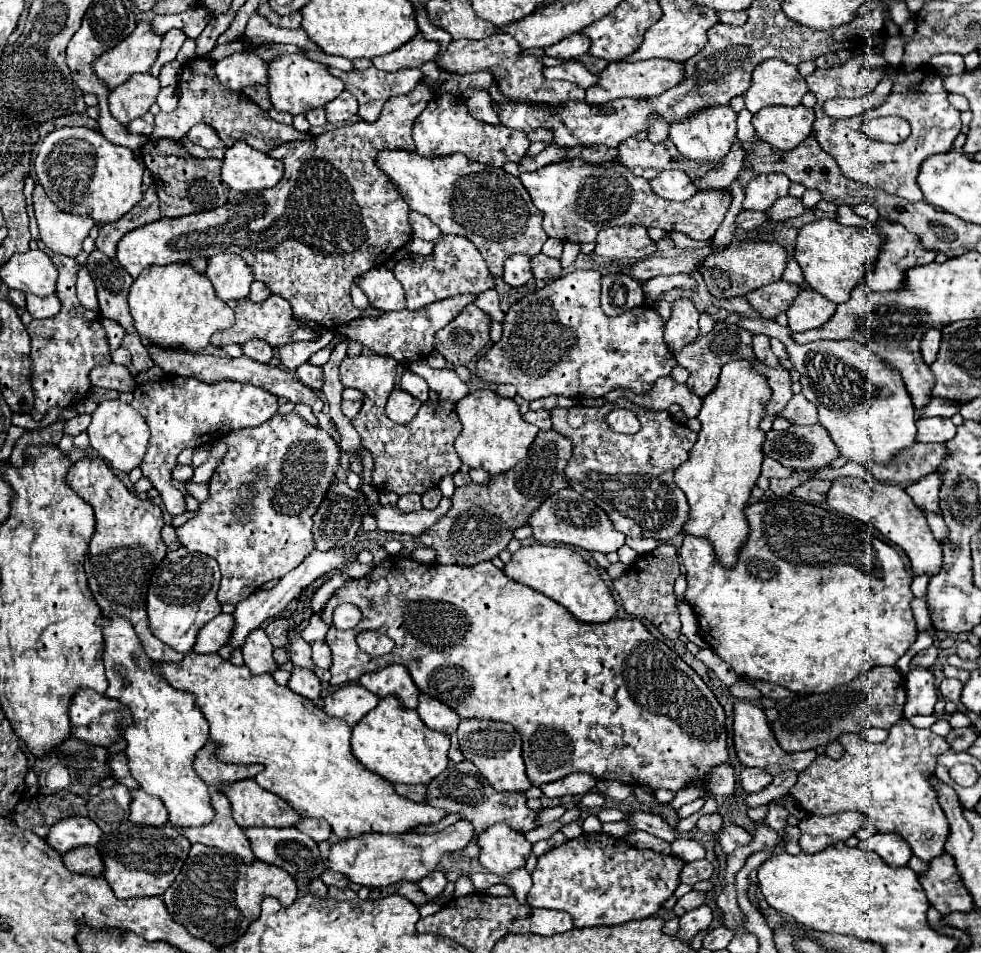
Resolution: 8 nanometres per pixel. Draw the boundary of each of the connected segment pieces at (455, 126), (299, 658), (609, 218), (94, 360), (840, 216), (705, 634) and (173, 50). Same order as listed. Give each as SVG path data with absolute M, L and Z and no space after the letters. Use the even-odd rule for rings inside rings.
M437 93L429 105L423 109L423 113L417 117L413 125L413 141L421 155L433 157L433 155L449 155L449 153L463 153L469 159L503 167L509 161L521 161L527 147L531 145L527 135L519 129L509 129L505 125L489 125L483 121L477 121L475 117L469 117L469 111L465 109L465 101L461 95L451 93Z
M291 631L291 633L289 633L289 659L293 661L295 667L315 671L315 663L313 663L313 659L311 659L311 645L305 643L305 641L297 635L297 631Z
M559 161L539 171L525 173L519 179L529 191L535 207L545 215L545 233L549 237L573 243L593 243L601 229L617 225L645 225L659 227L663 231L683 231L691 239L709 241L713 239L731 203L731 195L723 195L719 191L699 191L683 203L657 197L645 177L635 177L619 161Z
M25 177L25 197L27 197L27 213L29 216L29 231L38 248L51 257L59 271L57 279L57 293L61 299L61 311L51 317L51 319L33 319L27 325L27 331L31 335L31 359L33 359L33 389L35 389L35 407L33 407L33 419L43 421L47 411L57 407L57 409L67 409L73 407L75 403L83 401L89 395L89 371L95 365L105 365L111 361L109 357L109 345L107 345L107 335L105 329L101 327L99 313L89 311L81 307L75 295L75 281L77 281L77 271L79 263L73 257L65 257L61 253L53 253L41 241L38 225L34 215L33 199L31 191L35 187L33 177Z
M839 205L837 207L837 221L839 223L851 223L851 225L867 225L861 217L857 217L855 213L853 213L853 209L851 207L847 207L847 205Z
M777 497L775 501L751 503L745 507L745 517L749 523L749 537L747 537L747 543L739 549L737 563L731 569L725 569L721 563L717 563L717 555L713 553L713 547L709 545L709 541L705 541L705 537L685 535L683 545L679 549L679 555L681 555L683 565L685 565L685 575L687 575L685 601L693 607L693 611L697 615L699 637L725 663L729 663L741 679L745 679L745 681L751 681L751 679L771 681L775 685L787 687L787 689L797 691L797 693L829 693L829 689L835 689L835 687L847 685L849 681L855 681L861 673L865 673L865 669L871 669L875 665L887 665L887 667L895 665L897 659L901 659L909 651L909 647L917 639L917 623L915 623L913 609L911 609L911 601L915 599L915 595L911 593L913 575L909 573L903 559L899 557L899 553L891 545L879 541L877 537L867 535L865 531L857 529L845 517L841 517L833 511L827 511L823 507L809 505L803 501L793 501L789 497Z
M171 29L171 31L167 31L167 35L163 35L163 45L159 49L159 55L157 55L153 67L151 67L151 75L157 77L159 75L159 69L167 61L173 61L175 59L175 55L177 55L177 51L179 51L179 47L181 47L183 41L185 41L183 29Z

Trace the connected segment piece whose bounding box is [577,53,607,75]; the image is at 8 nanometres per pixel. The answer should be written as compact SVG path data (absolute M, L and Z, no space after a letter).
M585 53L583 57L577 57L579 61L583 61L585 63L585 67L593 73L593 75L599 75L605 67L607 67L607 61L605 59L595 59L593 55L589 55L589 53Z

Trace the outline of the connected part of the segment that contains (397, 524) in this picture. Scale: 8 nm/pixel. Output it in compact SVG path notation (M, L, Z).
M447 497L441 499L441 503L435 509L421 509L413 513L401 511L397 505L381 507L377 505L377 527L381 531L395 531L395 533L407 533L407 535L423 535L427 529L431 529L433 523L439 521L439 517L445 515L445 511L451 509L451 501Z

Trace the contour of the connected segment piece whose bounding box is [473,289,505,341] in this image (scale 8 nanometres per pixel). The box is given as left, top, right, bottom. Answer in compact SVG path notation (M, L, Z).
M487 289L485 293L475 295L473 305L477 305L483 313L489 315L489 319L491 319L491 341L497 341L501 337L501 329L503 329L501 323L503 323L503 317L505 317L505 313L499 307L497 291L495 289Z

